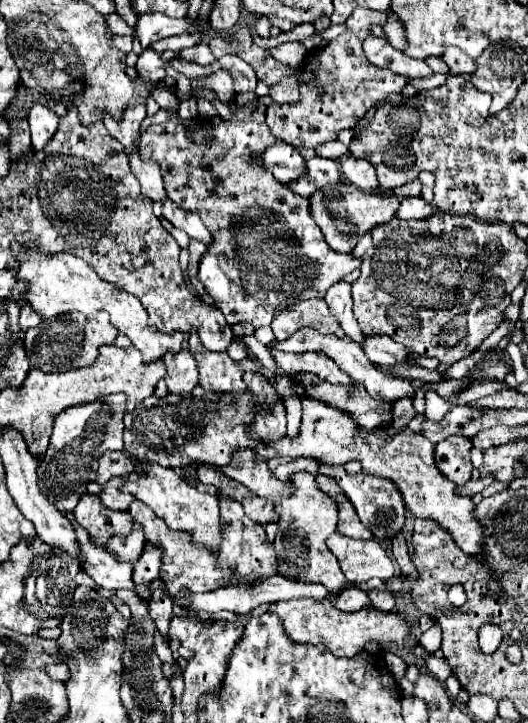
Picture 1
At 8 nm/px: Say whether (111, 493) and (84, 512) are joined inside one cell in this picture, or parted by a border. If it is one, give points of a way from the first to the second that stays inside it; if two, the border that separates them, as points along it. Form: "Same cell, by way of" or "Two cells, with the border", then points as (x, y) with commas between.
Two cells, with the border (98, 495), (100, 497), (101, 503), (105, 507), (108, 507), (109, 509), (129, 510)

